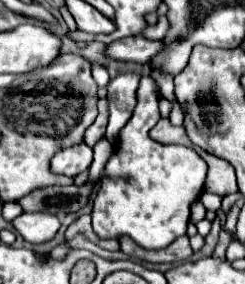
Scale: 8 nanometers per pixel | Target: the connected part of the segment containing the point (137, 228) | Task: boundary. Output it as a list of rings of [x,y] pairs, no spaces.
[[[152,77],[140,79],[136,97],[138,105],[132,119],[122,127],[114,145],[116,151],[102,171],[100,189],[92,201],[92,227],[100,239],[128,235],[144,249],[162,249],[186,235],[190,207],[204,191],[208,167],[190,147],[162,145],[150,139],[148,133],[160,117],[156,83]]]

